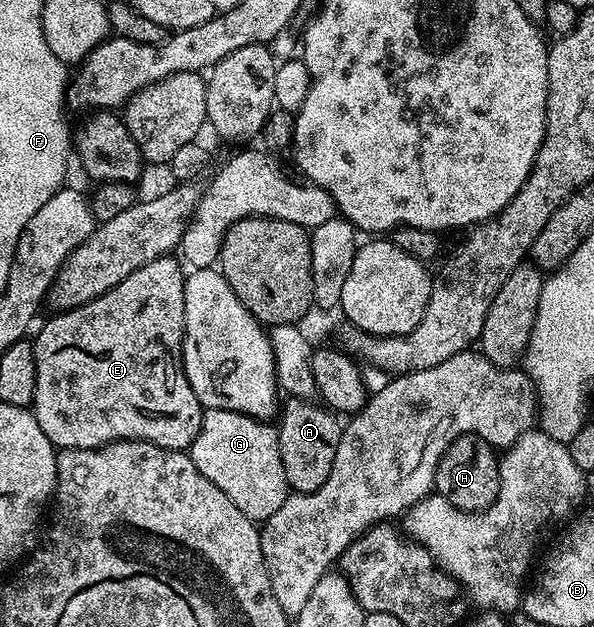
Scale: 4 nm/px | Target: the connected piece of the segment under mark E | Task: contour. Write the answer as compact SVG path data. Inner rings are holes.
M149 262L141 265L140 268L135 268L134 271L129 273L128 276L122 278L122 282L118 282L108 292L103 292L101 296L96 296L94 299L88 301L87 304L79 304L76 308L69 308L67 310L57 311L56 316L52 316L44 325L40 328L40 333L37 334L36 340L31 341L32 353L34 354L34 370L36 371L36 381L34 382L34 394L32 395L32 403L30 405L30 411L32 417L38 422L38 426L42 430L42 434L46 434L46 438L51 442L52 447L57 450L63 450L65 448L101 448L102 445L109 443L114 440L145 440L150 442L154 446L159 448L175 448L179 449L180 444L180 388L182 392L182 384L178 379L178 356L174 351L179 349L180 340L184 337L184 289L182 287L181 277L176 277L176 268L172 264L164 264L168 262Z

